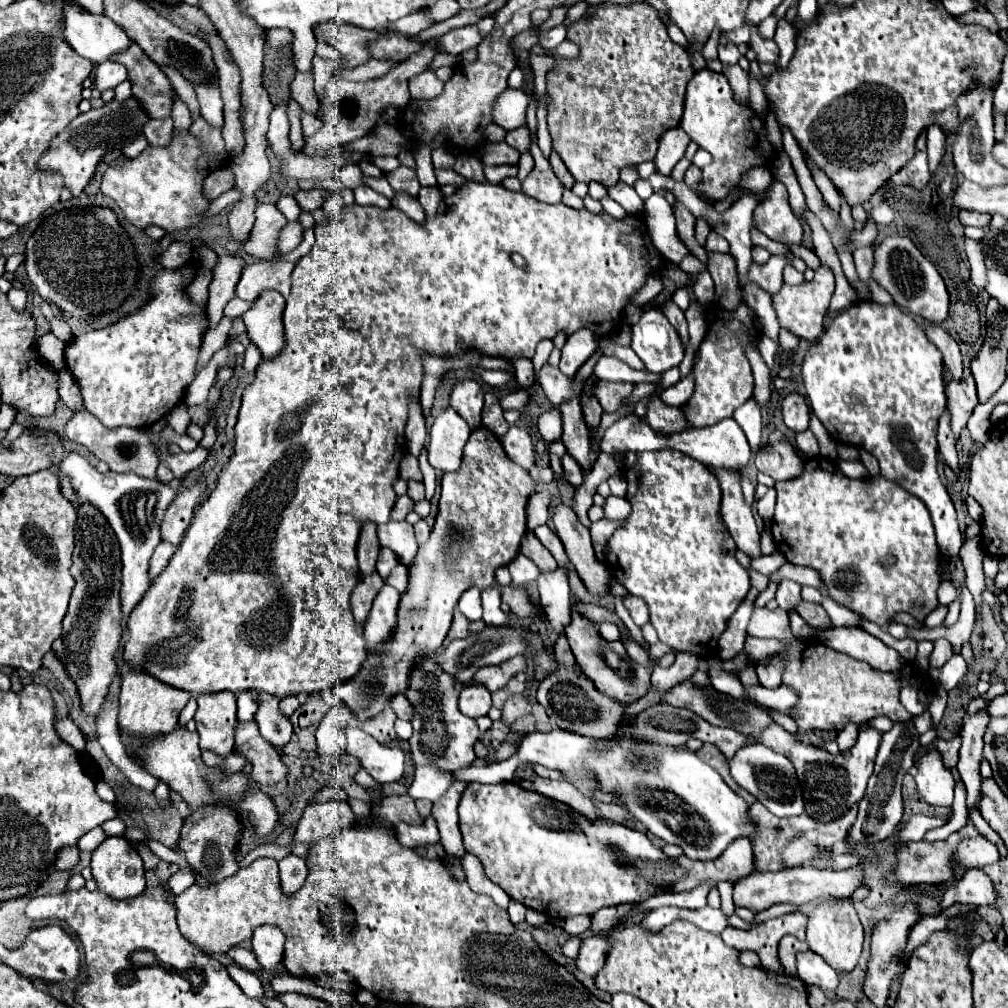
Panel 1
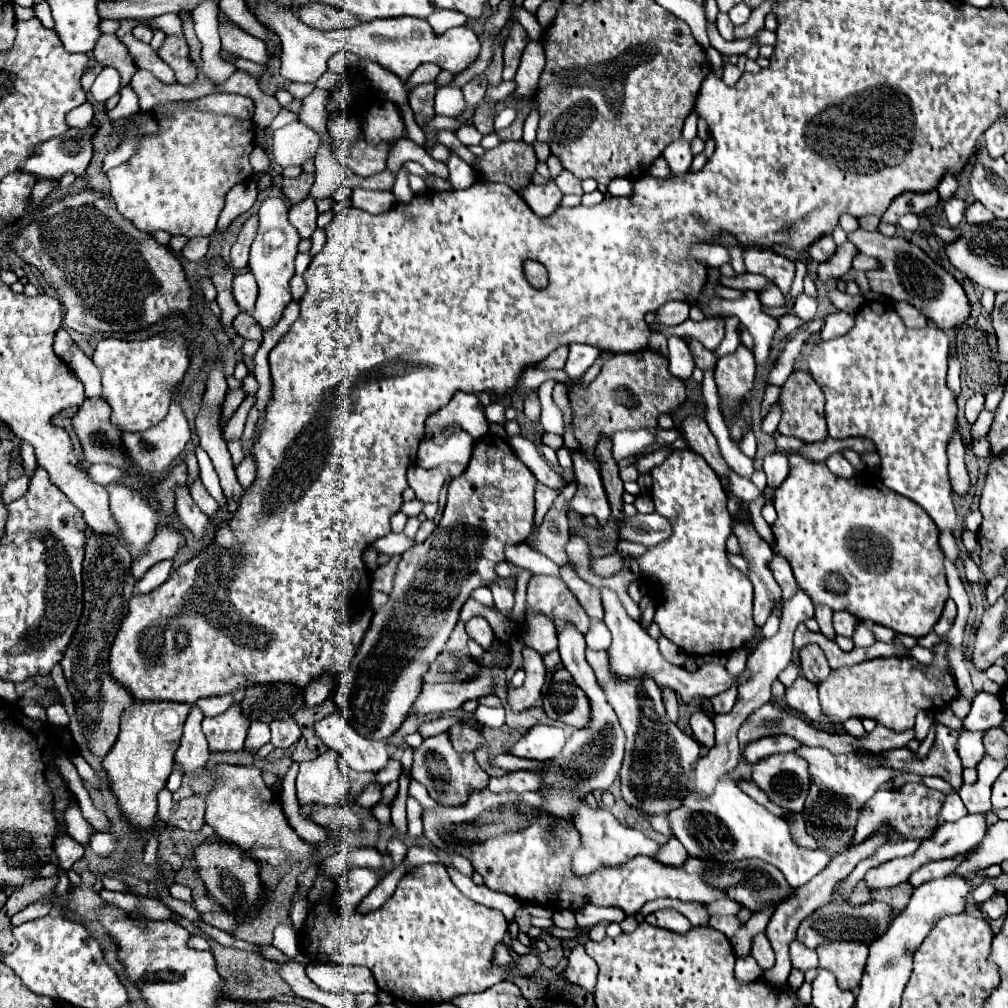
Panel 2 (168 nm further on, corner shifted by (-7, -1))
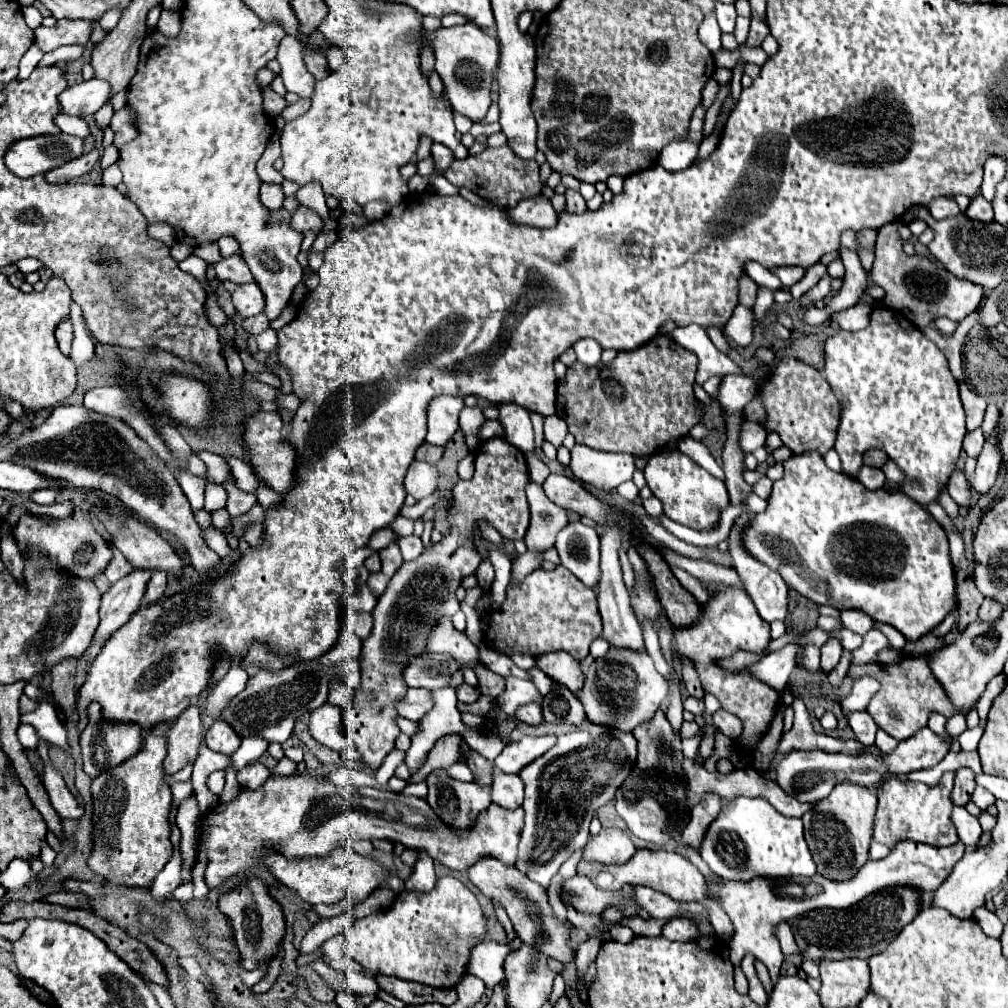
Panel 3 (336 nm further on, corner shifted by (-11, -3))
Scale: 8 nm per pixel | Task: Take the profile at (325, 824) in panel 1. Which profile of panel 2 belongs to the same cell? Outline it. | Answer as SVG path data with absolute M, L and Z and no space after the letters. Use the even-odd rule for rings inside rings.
M372 783L372 785L368 785L368 787L364 789L364 793L362 793L362 797L360 797L360 805L372 807L372 805L378 803L378 801L380 801L380 785Z

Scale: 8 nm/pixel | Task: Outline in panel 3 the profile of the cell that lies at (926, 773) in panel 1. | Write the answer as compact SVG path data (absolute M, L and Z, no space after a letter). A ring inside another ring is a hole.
M954 807L952 809L952 823L956 825L956 831L958 831L958 837L960 841L966 845L966 847L976 847L980 835L982 835L982 829L980 829L980 821L976 815L970 815L964 807Z

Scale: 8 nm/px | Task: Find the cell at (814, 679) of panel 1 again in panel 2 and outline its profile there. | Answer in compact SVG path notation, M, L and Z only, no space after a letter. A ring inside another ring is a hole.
M940 637L940 643L932 647L934 661L930 665L922 665L912 657L880 657L832 671L830 677L818 685L824 715L838 723L844 723L850 717L868 717L898 733L912 729L918 711L940 711L958 697L954 669L946 659L948 647L948 637Z

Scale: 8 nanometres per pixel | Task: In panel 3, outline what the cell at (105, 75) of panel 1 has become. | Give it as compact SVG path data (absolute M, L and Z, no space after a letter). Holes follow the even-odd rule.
M102 79L82 81L78 85L68 87L58 97L62 111L68 115L88 115L96 113L104 103L110 101L110 83Z

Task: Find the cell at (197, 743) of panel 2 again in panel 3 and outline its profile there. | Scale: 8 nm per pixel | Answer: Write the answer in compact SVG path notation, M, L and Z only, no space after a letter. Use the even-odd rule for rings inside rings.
M192 705L176 719L174 727L168 731L168 755L164 759L164 771L172 775L184 769L188 763L194 763L202 743L202 719L198 705Z

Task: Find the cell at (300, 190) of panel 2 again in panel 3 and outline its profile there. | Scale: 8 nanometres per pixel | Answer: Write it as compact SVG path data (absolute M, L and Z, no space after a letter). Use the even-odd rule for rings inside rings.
M300 205L296 213L292 213L292 221L290 225L296 229L296 231L322 231L322 219L318 217L316 211L312 211L310 207L304 207Z

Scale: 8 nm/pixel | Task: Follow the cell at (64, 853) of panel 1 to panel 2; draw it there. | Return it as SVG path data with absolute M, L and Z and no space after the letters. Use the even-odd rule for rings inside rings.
M56 833L56 837L54 837L54 853L60 857L62 869L70 871L72 865L82 857L84 847L78 841L74 841L70 835Z

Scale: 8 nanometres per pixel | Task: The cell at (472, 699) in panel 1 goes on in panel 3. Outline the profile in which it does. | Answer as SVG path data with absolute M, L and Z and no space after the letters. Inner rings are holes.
M462 683L462 685L458 687L456 695L458 695L458 701L462 701L462 703L474 703L474 701L480 697L480 691L474 689L474 687L470 687L468 683Z

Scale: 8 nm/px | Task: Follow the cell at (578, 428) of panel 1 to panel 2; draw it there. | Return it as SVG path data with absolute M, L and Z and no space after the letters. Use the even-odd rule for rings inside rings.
M580 451L572 453L572 461L576 467L576 495L570 501L570 509L576 509L580 515L594 515L600 527L608 525L610 519L610 503L604 493L602 477L598 467L588 461Z

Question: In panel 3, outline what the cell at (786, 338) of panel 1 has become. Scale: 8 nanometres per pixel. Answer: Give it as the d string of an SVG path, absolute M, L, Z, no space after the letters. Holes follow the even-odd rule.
M772 267L770 271L782 281L782 285L794 285L804 275L802 267Z

